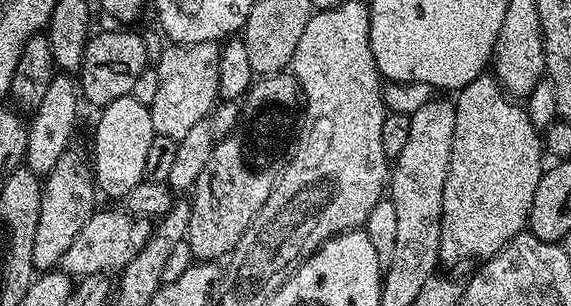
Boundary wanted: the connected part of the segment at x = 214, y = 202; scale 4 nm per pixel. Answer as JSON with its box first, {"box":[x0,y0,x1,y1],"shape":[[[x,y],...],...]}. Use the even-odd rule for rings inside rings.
{"box":[187,139,277,262],"shape":[[[220,139],[191,189],[193,198],[189,202],[191,220],[187,244],[194,259],[213,262],[232,254],[259,208],[267,204],[267,196],[271,196],[277,180],[274,174],[249,174],[249,170],[241,166],[241,150],[237,150],[237,142]]]}

